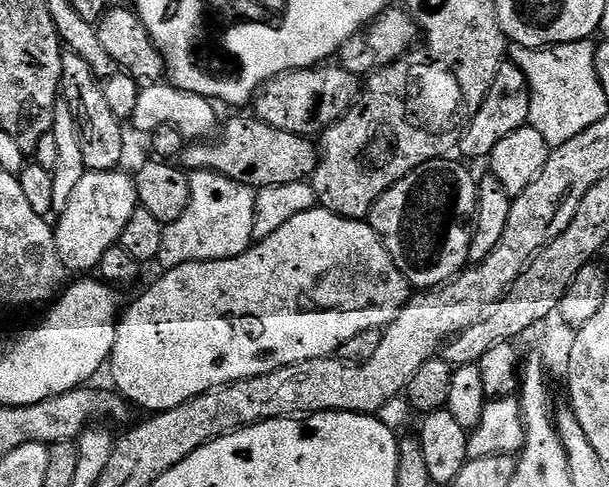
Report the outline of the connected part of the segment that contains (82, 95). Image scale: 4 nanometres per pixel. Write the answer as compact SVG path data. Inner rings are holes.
M66 51L62 57L62 86L60 95L70 104L76 117L80 149L84 153L87 171L112 171L119 166L126 147L122 144L123 124L113 115L107 99L102 92L102 84L93 69L76 53Z

